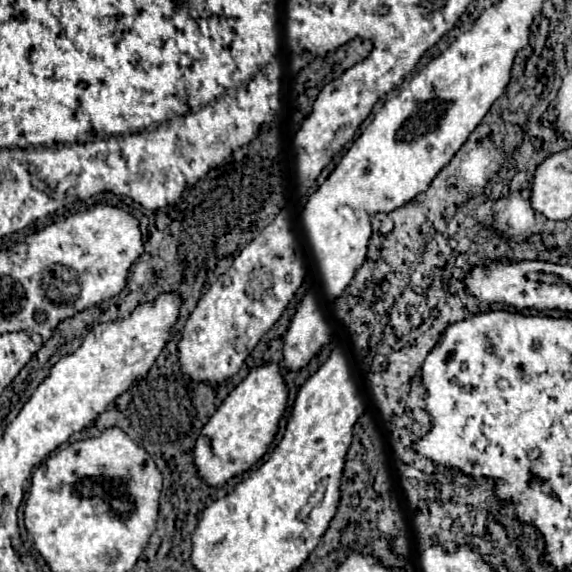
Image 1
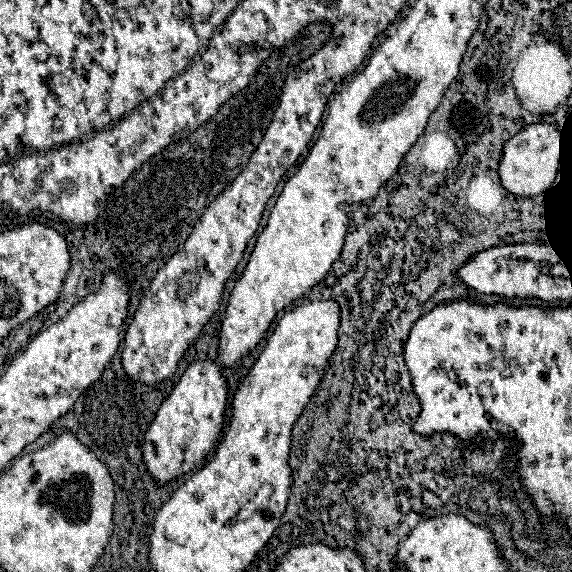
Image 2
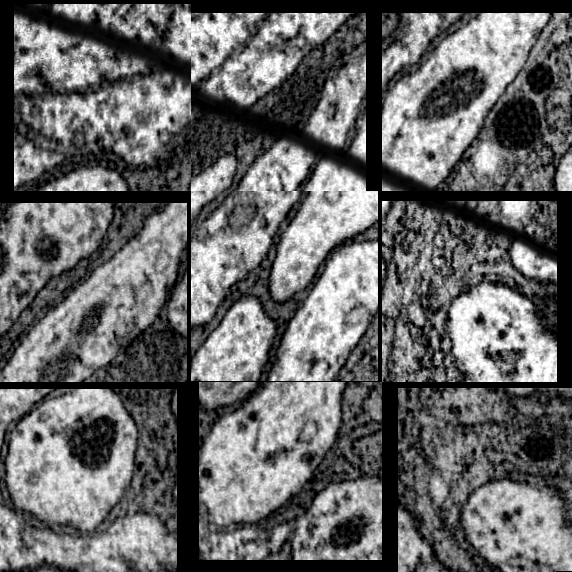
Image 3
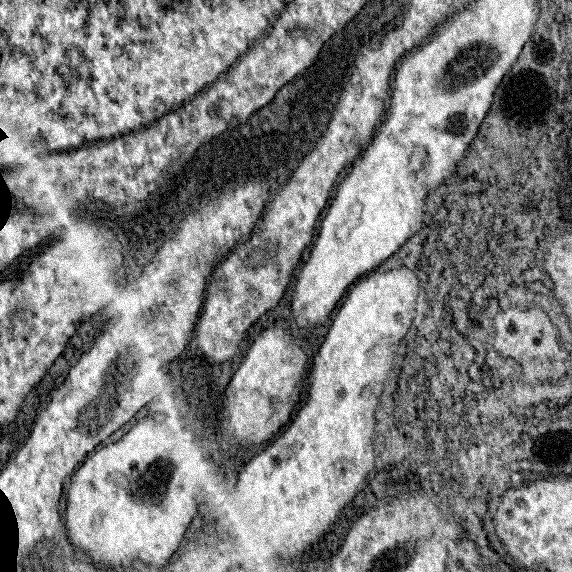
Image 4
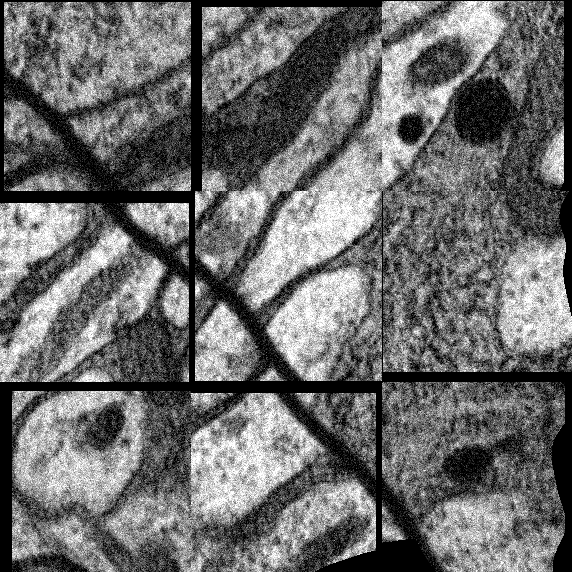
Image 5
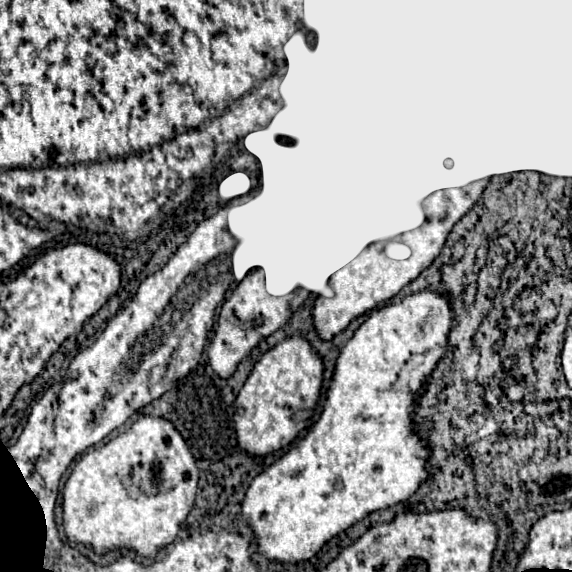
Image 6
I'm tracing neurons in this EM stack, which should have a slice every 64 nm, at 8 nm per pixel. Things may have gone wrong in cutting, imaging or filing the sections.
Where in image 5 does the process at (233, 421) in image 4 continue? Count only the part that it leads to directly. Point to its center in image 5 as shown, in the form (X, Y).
(236, 336)

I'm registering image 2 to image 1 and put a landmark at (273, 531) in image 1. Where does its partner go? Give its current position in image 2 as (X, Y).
(220, 534)

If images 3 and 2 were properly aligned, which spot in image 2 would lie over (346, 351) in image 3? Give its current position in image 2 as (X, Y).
(306, 401)

